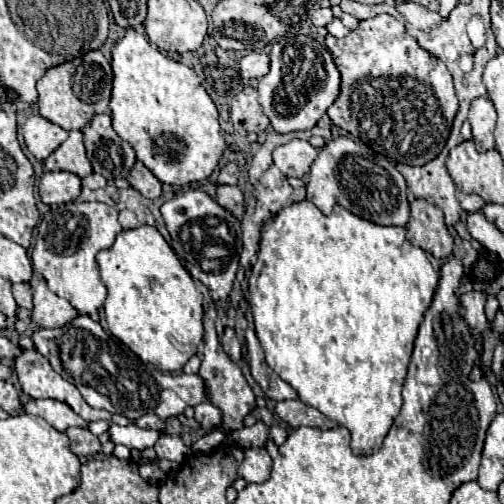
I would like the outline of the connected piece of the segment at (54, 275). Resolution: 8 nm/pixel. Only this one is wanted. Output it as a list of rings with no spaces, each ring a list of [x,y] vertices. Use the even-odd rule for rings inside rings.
[[[69,202],[57,206],[55,212],[51,210],[49,214],[45,214],[39,224],[35,246],[31,252],[33,268],[47,280],[49,288],[57,296],[71,300],[71,304],[75,304],[79,312],[97,314],[107,296],[107,288],[99,276],[95,256],[99,250],[109,248],[121,230],[123,228],[117,222],[117,210],[107,204]]]

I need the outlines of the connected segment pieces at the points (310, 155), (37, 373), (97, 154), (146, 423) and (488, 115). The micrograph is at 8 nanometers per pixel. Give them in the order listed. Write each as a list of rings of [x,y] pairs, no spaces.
[[[291,140],[273,150],[273,162],[285,176],[305,176],[315,160],[317,150],[307,140]]]
[[[23,350],[21,356],[15,358],[15,372],[19,378],[19,384],[23,392],[31,398],[53,398],[69,404],[81,418],[87,422],[95,420],[111,420],[111,414],[107,410],[95,410],[91,408],[79,390],[63,380],[49,364],[47,358],[39,356],[35,350]]]
[[[95,114],[91,118],[83,128],[83,142],[93,172],[103,174],[107,180],[125,178],[135,164],[133,148],[111,128],[109,114]]]
[[[147,414],[147,416],[141,416],[139,420],[135,420],[135,424],[137,424],[139,428],[155,428],[155,430],[163,430],[163,428],[165,428],[163,420],[159,420],[155,414]]]
[[[481,96],[471,102],[469,122],[473,128],[473,142],[479,148],[479,152],[491,150],[495,146],[495,138],[493,138],[495,118],[497,118],[497,112],[495,112],[495,106],[489,98]]]

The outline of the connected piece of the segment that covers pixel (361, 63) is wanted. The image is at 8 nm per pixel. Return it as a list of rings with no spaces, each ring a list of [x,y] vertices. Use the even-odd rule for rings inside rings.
[[[377,14],[375,18],[361,20],[359,28],[351,30],[345,38],[329,34],[325,42],[341,72],[341,92],[327,110],[333,124],[395,162],[423,166],[433,160],[443,150],[459,108],[447,66],[427,50],[419,48],[417,40],[407,34],[403,22],[391,14]]]

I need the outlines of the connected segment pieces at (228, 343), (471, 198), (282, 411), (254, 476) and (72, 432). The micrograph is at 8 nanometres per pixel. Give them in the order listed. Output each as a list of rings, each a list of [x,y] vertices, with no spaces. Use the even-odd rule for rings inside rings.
[[[225,328],[222,336],[220,336],[220,344],[223,344],[223,348],[231,356],[231,360],[237,362],[239,358],[242,358],[242,343],[237,338],[234,328]]]
[[[467,194],[461,202],[461,208],[465,212],[473,212],[473,210],[481,210],[485,206],[485,200],[479,194]]]
[[[283,400],[277,402],[275,412],[279,414],[281,420],[285,420],[291,428],[301,428],[301,426],[313,426],[313,428],[335,428],[337,424],[323,416],[317,408],[303,404],[301,400]]]
[[[249,448],[237,474],[245,482],[265,482],[271,476],[271,456],[265,448]]]
[[[67,428],[65,434],[71,440],[71,450],[79,456],[99,456],[101,454],[101,442],[95,434],[91,434],[87,428]]]

